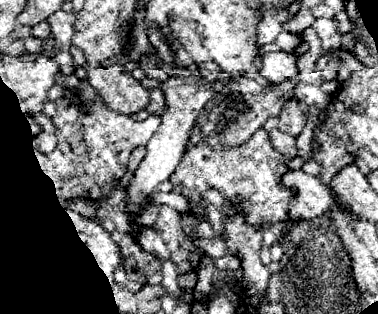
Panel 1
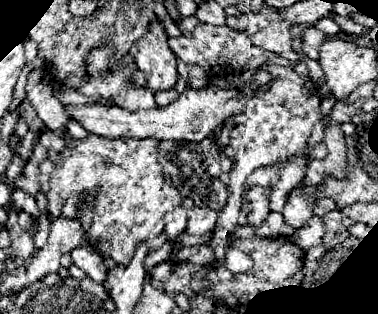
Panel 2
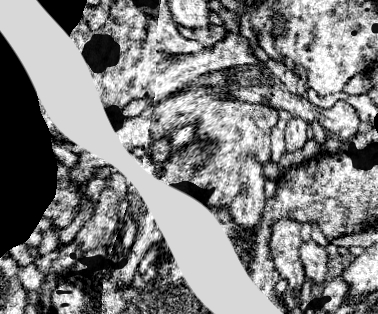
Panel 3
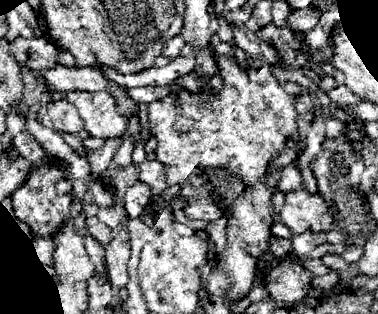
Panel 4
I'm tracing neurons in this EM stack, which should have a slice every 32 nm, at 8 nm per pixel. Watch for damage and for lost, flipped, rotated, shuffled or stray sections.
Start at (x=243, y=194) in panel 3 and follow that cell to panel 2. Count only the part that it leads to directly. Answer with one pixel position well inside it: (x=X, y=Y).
(x=125, y=287)

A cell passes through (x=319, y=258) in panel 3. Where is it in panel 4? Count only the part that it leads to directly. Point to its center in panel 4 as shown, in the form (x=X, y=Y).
(x=65, y=118)

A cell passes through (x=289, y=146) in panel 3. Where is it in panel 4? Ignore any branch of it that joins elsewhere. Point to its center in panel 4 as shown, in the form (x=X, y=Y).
(x=137, y=197)

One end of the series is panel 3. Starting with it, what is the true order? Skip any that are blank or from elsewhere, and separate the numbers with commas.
3, 1, 2, 4

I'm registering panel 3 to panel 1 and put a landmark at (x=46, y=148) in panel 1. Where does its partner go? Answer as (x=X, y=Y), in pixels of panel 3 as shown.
(x=91, y=25)

